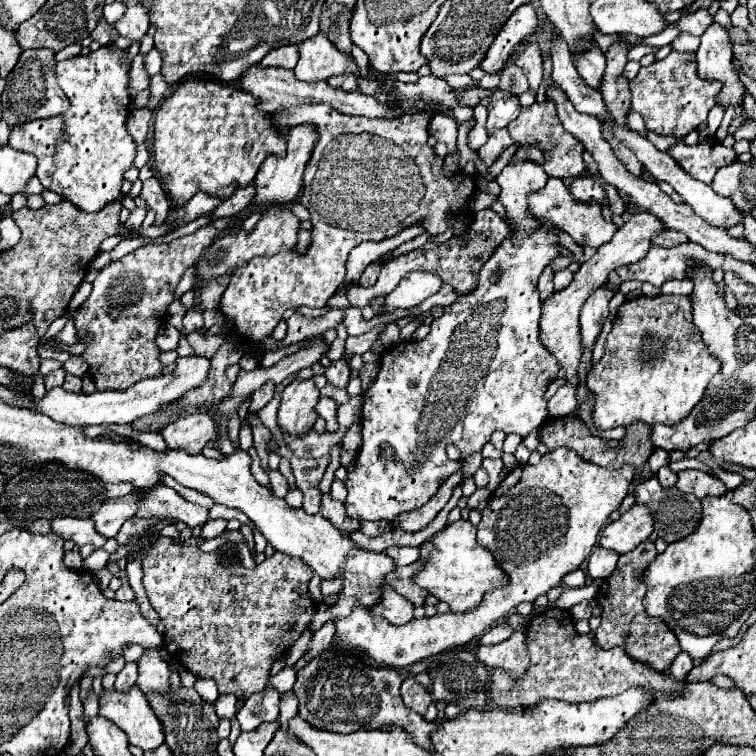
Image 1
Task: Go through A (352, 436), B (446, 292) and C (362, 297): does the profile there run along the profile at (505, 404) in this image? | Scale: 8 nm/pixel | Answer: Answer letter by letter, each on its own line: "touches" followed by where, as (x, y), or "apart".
A: touches (361, 435)
B: touches (452, 302)
C: touches (488, 259)

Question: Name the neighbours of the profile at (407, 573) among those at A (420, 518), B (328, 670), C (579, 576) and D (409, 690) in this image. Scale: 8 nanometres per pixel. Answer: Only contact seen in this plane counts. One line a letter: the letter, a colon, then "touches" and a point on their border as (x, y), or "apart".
A: apart
B: apart
C: apart
D: apart

